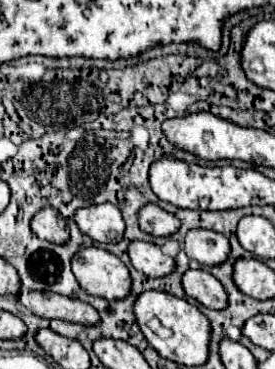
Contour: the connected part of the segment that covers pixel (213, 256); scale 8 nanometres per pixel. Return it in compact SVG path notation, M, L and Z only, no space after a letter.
M195 228L185 236L185 254L205 266L219 266L227 260L231 252L229 240L213 230Z

